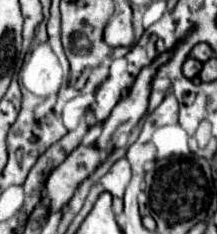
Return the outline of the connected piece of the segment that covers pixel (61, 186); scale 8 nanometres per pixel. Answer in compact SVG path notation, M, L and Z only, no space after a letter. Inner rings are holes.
M76 147L62 165L58 165L44 187L44 201L48 201L48 211L60 211L74 195L74 189L94 173L102 163L102 155L94 147Z

